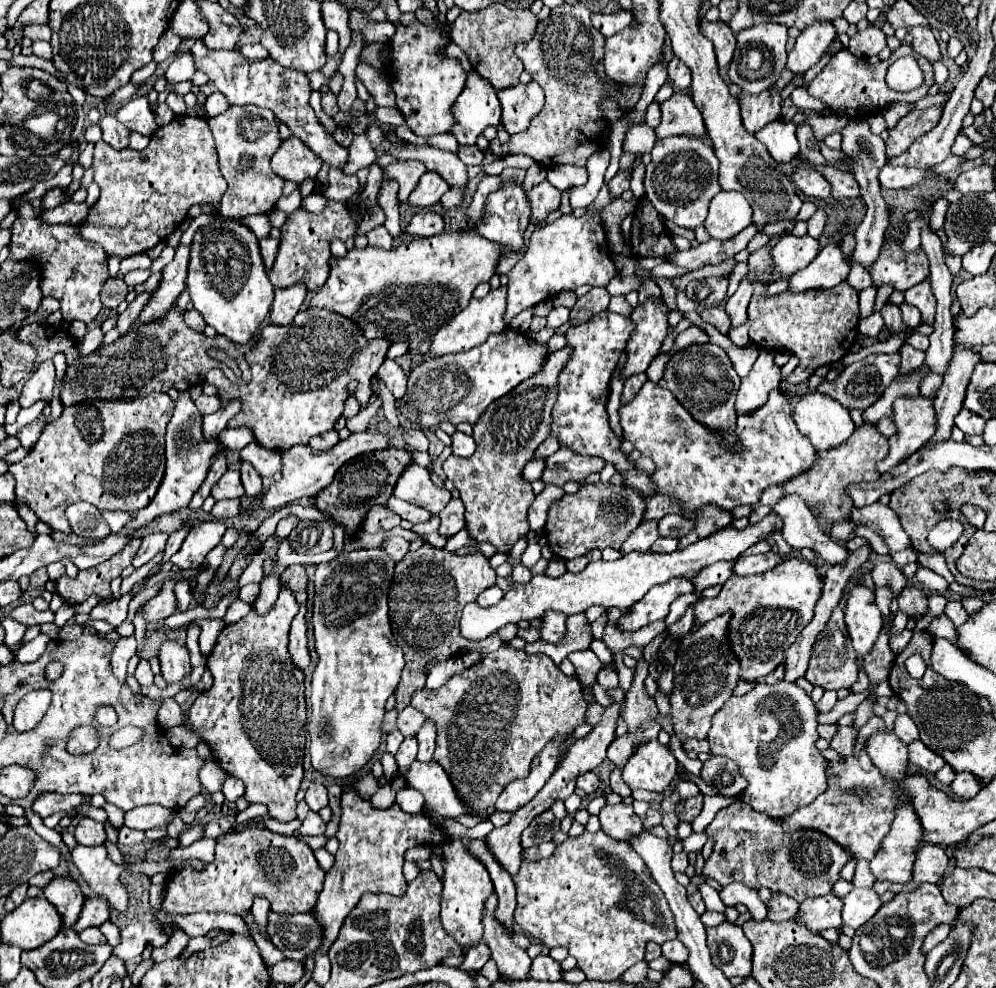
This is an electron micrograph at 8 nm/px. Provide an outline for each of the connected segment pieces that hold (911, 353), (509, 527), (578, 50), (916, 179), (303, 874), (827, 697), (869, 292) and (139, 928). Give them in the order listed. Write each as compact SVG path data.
M902 345L900 357L902 357L902 363L900 363L898 377L904 377L904 373L912 373L912 369L918 369L924 361L924 353L912 349L910 345Z
M568 345L550 353L540 373L522 381L512 393L488 405L482 419L474 425L476 451L472 457L448 457L444 461L444 473L450 481L454 481L466 507L466 531L476 541L474 545L456 549L456 553L478 553L480 543L492 543L496 553L508 553L512 545L530 531L526 513L534 501L534 493L530 483L522 479L522 467L550 435L552 407L558 397L558 375L568 357L572 357L572 347Z
M560 5L550 11L550 17L538 23L538 29L532 41L516 45L516 55L524 63L524 69L544 91L544 109L536 115L528 129L510 137L506 153L522 153L532 157L542 167L552 167L558 163L572 163L586 167L588 157L602 145L602 111L598 109L600 101L608 97L602 81L596 73L596 65L604 59L604 35L590 23L590 11L584 5Z
M886 163L880 173L878 181L882 189L900 189L900 187L912 187L922 181L926 181L928 169L916 169L916 167L894 167Z
M246 827L244 831L228 833L218 839L216 859L208 863L204 871L198 873L192 867L186 867L180 873L172 873L166 883L164 909L174 915L176 913L186 915L186 913L198 913L198 911L214 911L214 913L226 911L234 915L246 915L252 907L252 899L260 895L270 901L270 907L274 913L306 913L314 909L318 901L318 893L322 889L322 881L324 881L324 871L320 869L312 849L304 841L272 833L268 829Z
M826 691L826 693L824 693L824 697L816 703L816 707L818 707L818 711L820 711L820 713L830 711L834 705L836 705L836 693L834 693L834 691Z
M870 286L859 293L859 311L860 318L866 318L871 315L875 303L877 288Z
M144 921L144 923L130 923L122 929L120 933L122 941L118 947L112 949L112 955L118 957L120 961L130 961L138 955L142 955L142 951L152 945L152 947L162 947L170 937L154 923Z

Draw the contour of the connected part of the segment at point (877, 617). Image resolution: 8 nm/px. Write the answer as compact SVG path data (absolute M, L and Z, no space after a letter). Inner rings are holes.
M856 585L848 591L848 601L844 607L844 623L852 637L856 655L864 657L866 653L870 653L884 625L882 613L876 607L874 590Z

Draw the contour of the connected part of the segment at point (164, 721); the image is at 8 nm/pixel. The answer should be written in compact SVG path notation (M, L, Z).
M166 699L158 711L158 723L162 729L170 729L184 723L184 713L174 699Z

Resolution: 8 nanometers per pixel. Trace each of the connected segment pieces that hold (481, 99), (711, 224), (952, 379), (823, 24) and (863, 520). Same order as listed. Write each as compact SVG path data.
M468 73L468 81L458 101L452 105L456 125L448 131L460 145L474 145L488 125L500 123L500 101L496 89L476 73Z
M720 191L710 201L710 209L708 209L704 227L710 237L724 241L740 233L750 223L752 223L752 209L746 197L742 193Z
M956 343L952 345L952 359L944 373L942 387L934 399L938 429L936 429L934 437L930 439L930 443L950 439L950 431L954 427L954 417L962 409L966 387L968 387L970 375L974 371L974 365L978 361L980 361L980 355L974 349L956 349Z
M820 21L812 23L796 37L794 49L788 53L786 69L790 69L794 75L808 71L814 63L820 61L820 57L826 53L830 43L836 39L836 29L832 21Z
M872 503L868 507L854 507L850 517L852 523L856 525L864 525L874 529L890 547L890 551L902 551L910 547L910 539L906 535L906 531L900 525L900 519L896 517L896 513L882 503Z

